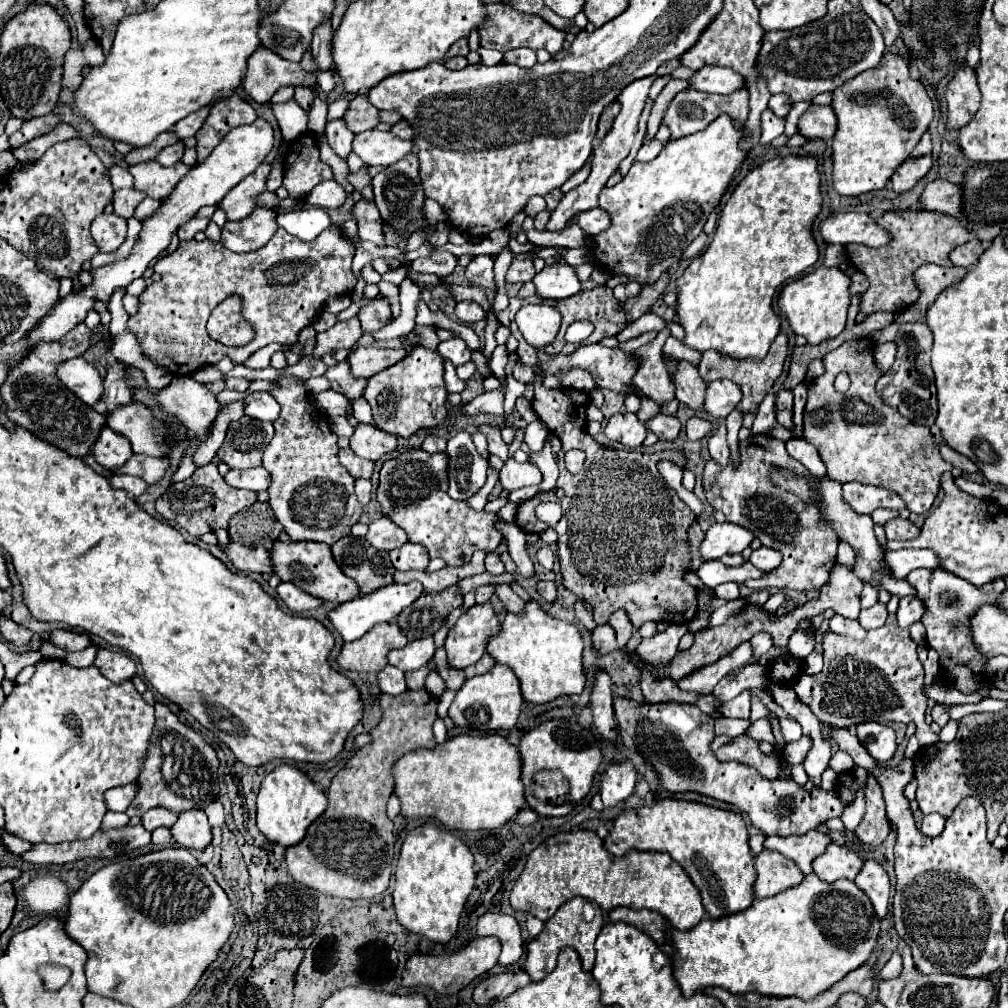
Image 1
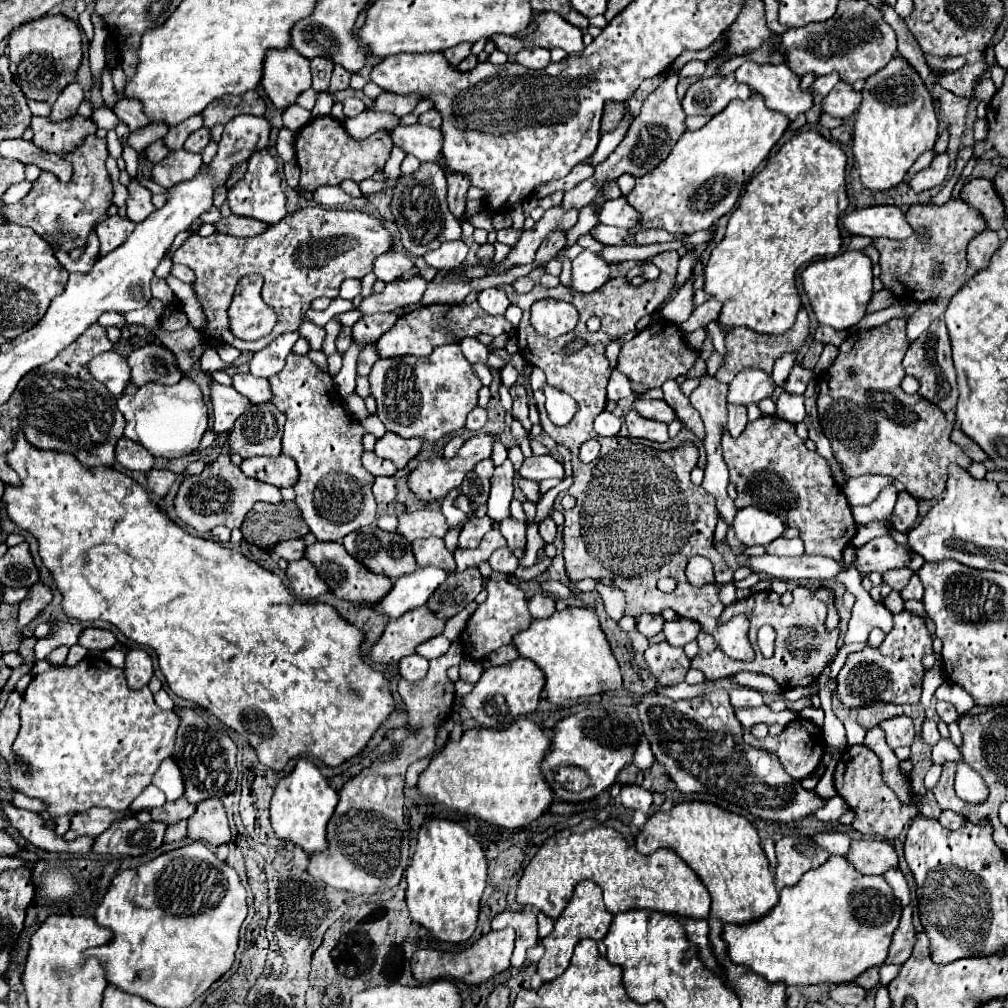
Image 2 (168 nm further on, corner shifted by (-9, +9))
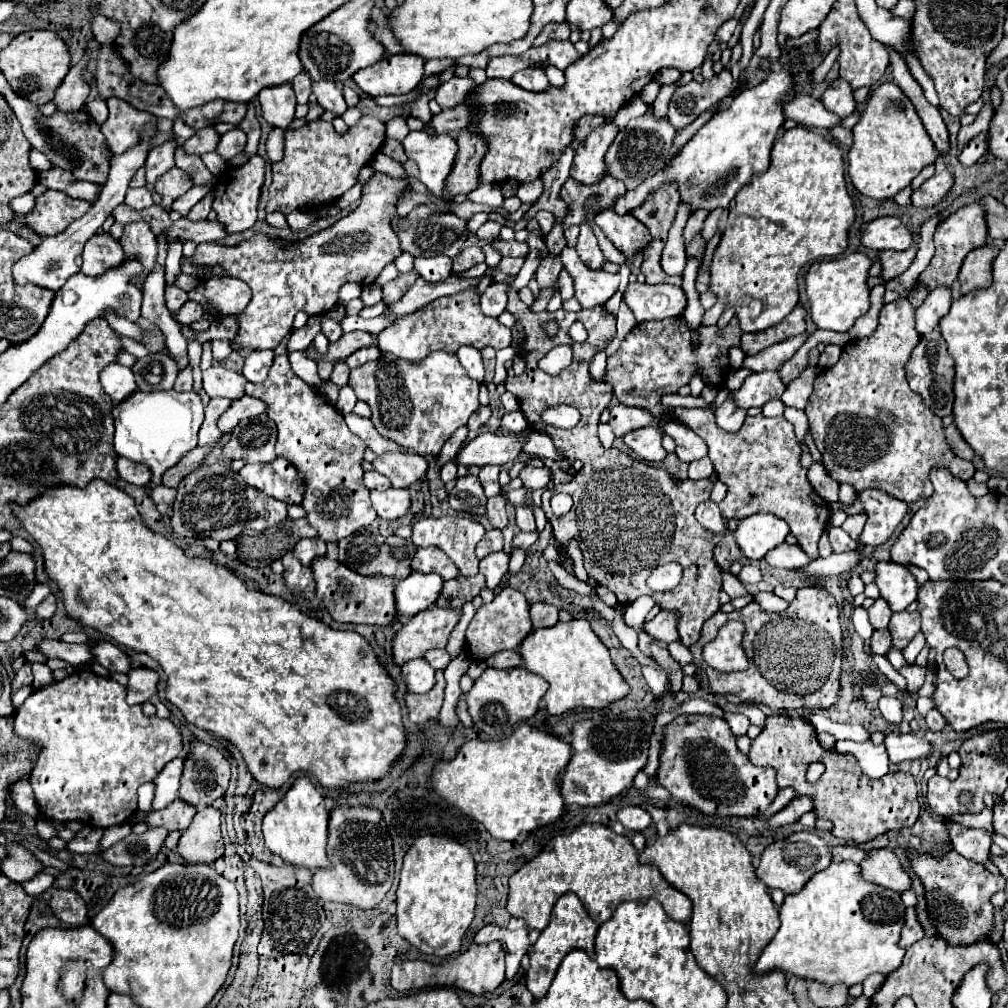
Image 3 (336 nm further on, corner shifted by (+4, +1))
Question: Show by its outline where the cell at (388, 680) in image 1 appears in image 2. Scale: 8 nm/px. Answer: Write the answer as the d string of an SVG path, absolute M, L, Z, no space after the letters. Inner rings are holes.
M410 655L400 661L400 675L406 681L420 681L426 677L428 661L422 655Z

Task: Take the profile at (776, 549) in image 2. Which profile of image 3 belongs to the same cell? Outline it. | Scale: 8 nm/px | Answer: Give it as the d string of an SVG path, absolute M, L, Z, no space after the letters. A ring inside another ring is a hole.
M781 543L777 545L773 551L769 551L763 561L771 567L781 567L781 569L797 569L803 567L805 563L809 563L811 559L801 551L801 547L797 545L787 545Z

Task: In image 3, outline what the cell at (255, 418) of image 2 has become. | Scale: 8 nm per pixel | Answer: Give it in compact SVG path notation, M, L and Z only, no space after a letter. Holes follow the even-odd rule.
M265 413L245 419L231 431L227 445L223 447L223 457L231 461L241 459L245 463L269 463L277 457L275 437L277 427Z

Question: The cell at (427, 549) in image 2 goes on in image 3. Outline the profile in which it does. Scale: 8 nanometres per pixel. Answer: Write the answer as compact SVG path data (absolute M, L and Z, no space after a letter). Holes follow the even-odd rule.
M437 547L417 549L413 555L413 561L411 561L411 569L421 571L421 573L437 573L445 581L459 575L459 569L455 567L455 563Z

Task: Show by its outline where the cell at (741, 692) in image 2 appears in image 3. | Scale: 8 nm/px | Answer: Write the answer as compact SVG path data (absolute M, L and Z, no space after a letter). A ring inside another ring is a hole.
M725 711L725 713L723 713L723 719L729 723L733 735L745 735L747 729L749 729L749 725L751 725L749 717L743 715L743 713L731 713L731 711Z

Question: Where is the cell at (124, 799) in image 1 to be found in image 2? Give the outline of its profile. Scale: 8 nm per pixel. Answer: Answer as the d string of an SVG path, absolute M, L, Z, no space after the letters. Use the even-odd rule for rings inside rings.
M168 757L162 761L160 769L154 773L152 785L162 789L168 797L168 801L176 801L184 795L184 779L178 763L174 763L174 757Z

